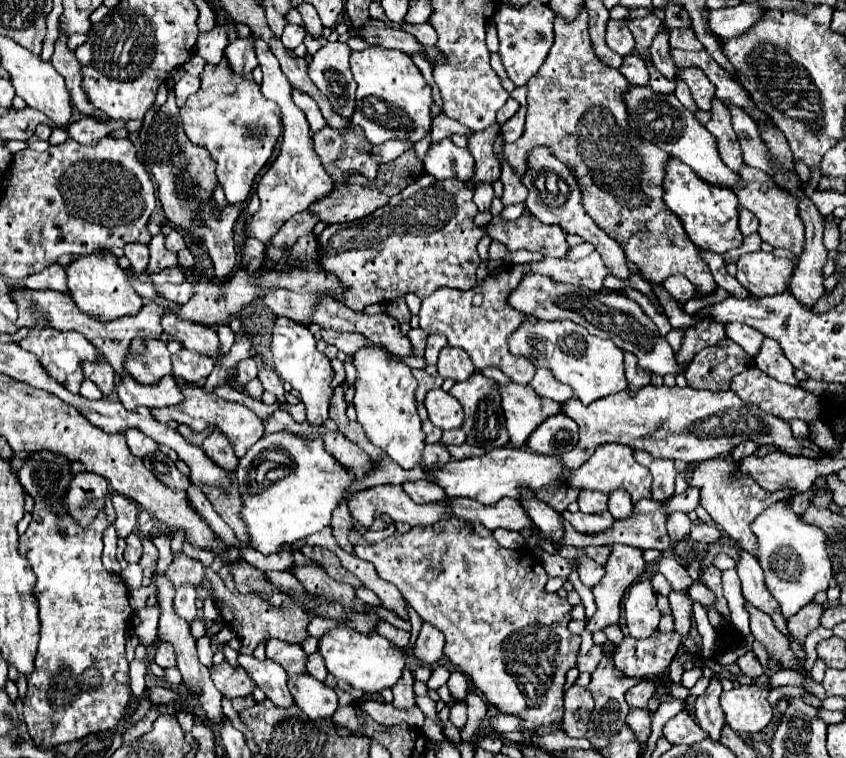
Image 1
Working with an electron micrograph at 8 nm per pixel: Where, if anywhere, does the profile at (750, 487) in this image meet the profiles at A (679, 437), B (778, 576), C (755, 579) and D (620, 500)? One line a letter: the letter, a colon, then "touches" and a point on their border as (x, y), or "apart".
A: touches (710, 459)
B: touches (754, 520)
C: touches (746, 550)
D: apart

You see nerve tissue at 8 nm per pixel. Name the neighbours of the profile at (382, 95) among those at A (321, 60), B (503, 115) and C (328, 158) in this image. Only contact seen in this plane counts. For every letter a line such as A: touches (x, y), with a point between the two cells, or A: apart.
A: touches (355, 82)
B: apart
C: touches (379, 143)

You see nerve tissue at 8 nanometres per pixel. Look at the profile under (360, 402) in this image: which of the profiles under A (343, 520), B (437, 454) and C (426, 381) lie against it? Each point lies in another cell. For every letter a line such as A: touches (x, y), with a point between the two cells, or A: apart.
A: apart
B: touches (421, 454)
C: touches (416, 386)

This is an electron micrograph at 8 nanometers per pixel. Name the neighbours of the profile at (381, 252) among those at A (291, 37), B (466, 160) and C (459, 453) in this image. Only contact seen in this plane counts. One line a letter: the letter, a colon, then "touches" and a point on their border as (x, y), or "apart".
A: apart
B: touches (444, 179)
C: apart

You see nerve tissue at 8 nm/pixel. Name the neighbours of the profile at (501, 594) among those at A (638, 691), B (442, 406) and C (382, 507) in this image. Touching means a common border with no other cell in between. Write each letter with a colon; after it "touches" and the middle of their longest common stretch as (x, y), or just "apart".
A: apart
B: apart
C: touches (430, 524)

